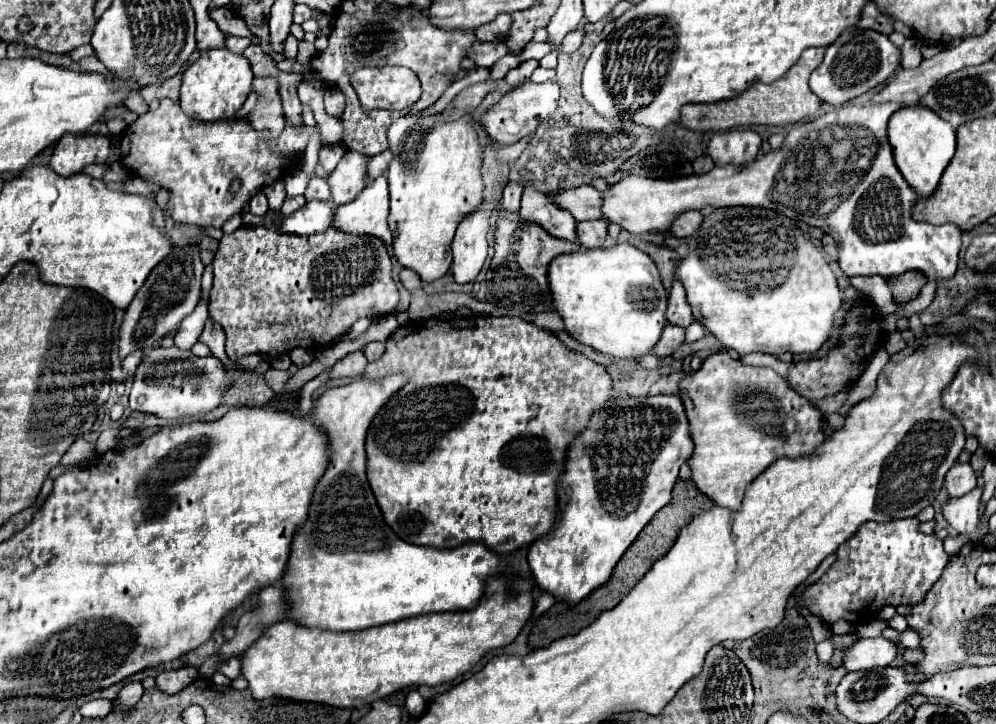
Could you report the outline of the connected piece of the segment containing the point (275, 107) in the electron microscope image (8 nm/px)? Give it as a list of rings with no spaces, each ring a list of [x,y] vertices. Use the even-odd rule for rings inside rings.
[[[273,77],[253,79],[253,91],[257,93],[257,103],[247,115],[247,121],[257,131],[269,131],[271,139],[279,137],[285,127],[285,113],[279,97],[279,83]]]

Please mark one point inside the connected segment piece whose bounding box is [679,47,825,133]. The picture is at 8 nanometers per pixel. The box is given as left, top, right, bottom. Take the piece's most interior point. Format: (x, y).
(788, 100)

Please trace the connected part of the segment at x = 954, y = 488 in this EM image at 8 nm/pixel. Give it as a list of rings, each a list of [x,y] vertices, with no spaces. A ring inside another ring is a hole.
[[[955,463],[945,475],[945,489],[951,497],[961,497],[975,489],[977,477],[969,463]]]

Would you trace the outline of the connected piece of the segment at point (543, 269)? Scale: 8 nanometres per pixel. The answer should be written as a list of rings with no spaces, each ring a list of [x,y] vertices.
[[[501,217],[495,227],[495,255],[487,271],[489,301],[505,309],[519,309],[525,313],[553,311],[547,267],[557,255],[575,253],[579,249],[581,249],[579,243],[551,237],[537,223],[523,223],[519,219]]]

